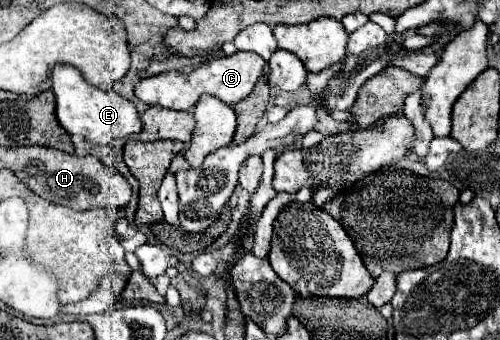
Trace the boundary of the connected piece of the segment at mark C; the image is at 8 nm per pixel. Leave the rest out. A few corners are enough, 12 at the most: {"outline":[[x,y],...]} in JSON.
{"outline":[[235,52],[135,86],[149,106],[191,110],[201,94],[237,104],[267,64]]}

